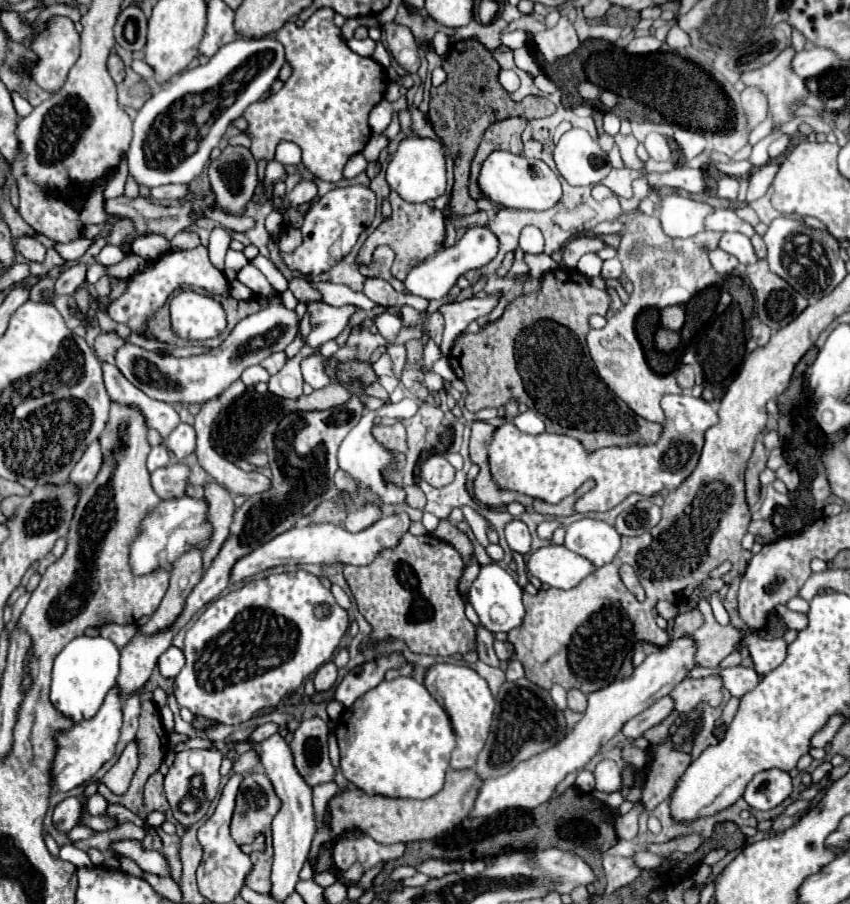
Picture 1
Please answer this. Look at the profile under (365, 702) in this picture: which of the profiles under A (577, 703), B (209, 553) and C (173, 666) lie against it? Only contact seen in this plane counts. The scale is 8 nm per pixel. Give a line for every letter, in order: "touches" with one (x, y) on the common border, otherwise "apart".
A: apart
B: apart
C: apart

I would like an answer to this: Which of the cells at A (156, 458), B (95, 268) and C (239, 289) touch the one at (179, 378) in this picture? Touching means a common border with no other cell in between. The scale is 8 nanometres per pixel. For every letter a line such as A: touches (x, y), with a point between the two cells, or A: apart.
A: apart
B: apart
C: touches (246, 286)

